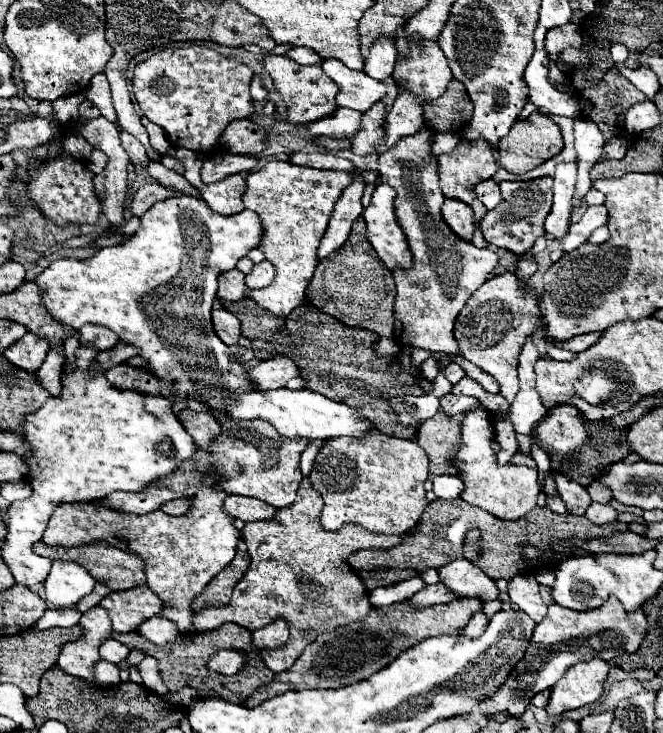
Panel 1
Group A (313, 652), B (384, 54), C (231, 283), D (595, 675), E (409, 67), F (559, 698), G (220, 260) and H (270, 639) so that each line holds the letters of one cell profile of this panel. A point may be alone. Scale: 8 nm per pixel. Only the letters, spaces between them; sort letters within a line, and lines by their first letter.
A
B
C
D F
E
G
H

